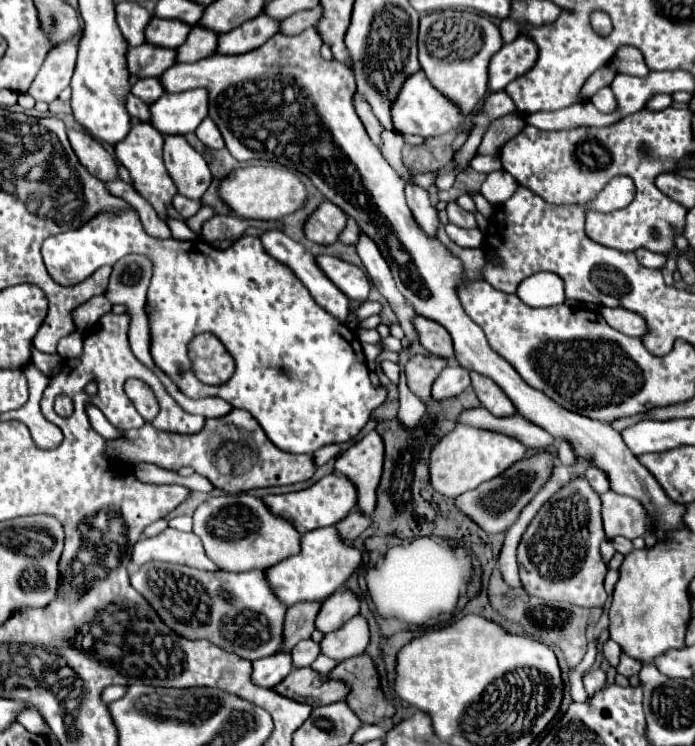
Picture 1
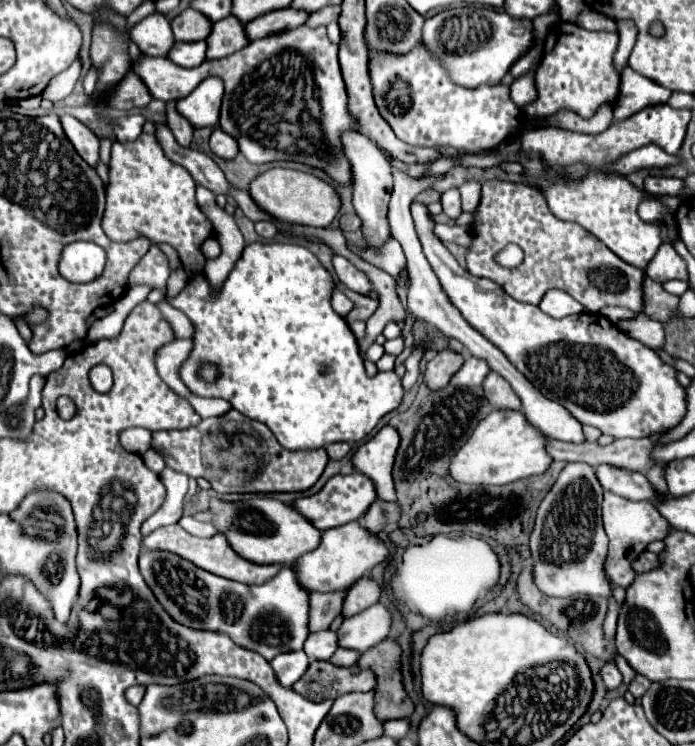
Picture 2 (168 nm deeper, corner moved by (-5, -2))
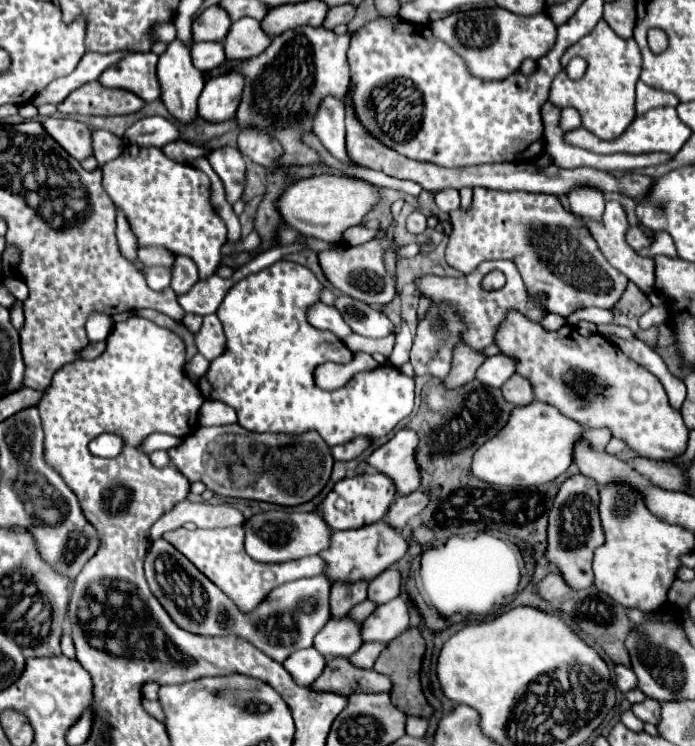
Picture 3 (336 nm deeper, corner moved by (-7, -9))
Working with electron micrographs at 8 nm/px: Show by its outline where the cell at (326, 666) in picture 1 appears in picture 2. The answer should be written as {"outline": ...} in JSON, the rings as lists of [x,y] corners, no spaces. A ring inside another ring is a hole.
{"outline":[[[338,648],[338,652],[330,658],[332,664],[338,664],[338,666],[354,666],[358,662],[360,654],[356,650],[346,650],[346,648]]]}

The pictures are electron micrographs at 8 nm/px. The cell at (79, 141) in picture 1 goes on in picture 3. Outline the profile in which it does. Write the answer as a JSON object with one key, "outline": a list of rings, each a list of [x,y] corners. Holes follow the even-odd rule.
{"outline":[[[42,119],[44,129],[78,161],[84,161],[92,155],[92,131],[74,119]]]}

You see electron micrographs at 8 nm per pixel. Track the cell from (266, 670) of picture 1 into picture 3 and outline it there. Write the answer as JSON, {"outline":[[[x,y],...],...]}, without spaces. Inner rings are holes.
{"outline":[[[310,647],[310,649],[296,651],[282,665],[286,671],[290,671],[290,675],[292,675],[292,679],[296,679],[296,683],[300,683],[302,687],[308,687],[322,673],[326,659],[314,647]]]}

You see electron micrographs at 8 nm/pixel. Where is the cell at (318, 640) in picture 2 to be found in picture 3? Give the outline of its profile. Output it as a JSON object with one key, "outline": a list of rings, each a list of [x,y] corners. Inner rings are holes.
{"outline":[[[348,617],[330,619],[314,637],[314,645],[326,659],[350,657],[362,645],[360,623],[354,623]]]}

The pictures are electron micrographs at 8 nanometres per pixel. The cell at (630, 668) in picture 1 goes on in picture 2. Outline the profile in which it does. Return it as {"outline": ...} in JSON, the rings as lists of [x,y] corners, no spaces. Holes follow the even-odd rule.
{"outline":[[[636,676],[634,682],[628,686],[628,690],[632,692],[634,698],[642,698],[646,694],[646,690],[650,688],[650,680],[646,680],[644,676]]]}

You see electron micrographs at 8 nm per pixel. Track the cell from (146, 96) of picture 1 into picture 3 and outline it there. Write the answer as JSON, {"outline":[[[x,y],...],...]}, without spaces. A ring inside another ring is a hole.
{"outline":[[[98,79],[78,87],[58,105],[60,113],[80,113],[80,115],[130,115],[144,107],[144,101],[126,89],[104,87]]]}

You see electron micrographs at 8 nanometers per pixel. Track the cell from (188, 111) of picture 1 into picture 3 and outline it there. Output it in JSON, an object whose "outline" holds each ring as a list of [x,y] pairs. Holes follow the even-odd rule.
{"outline":[[[238,73],[218,75],[206,81],[198,99],[198,115],[208,123],[222,123],[234,117],[240,103],[244,79]]]}

